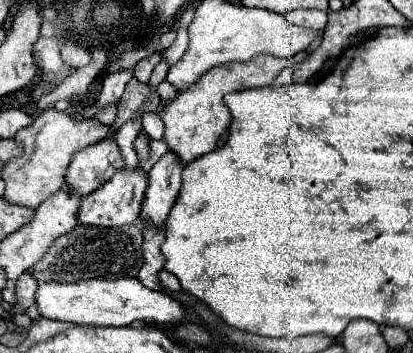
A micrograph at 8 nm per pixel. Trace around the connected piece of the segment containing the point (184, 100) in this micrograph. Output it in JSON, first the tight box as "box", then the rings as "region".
{"box":[161,54,289,164],"region":[[[261,54],[251,58],[251,62],[231,62],[227,66],[211,68],[207,74],[199,78],[199,82],[195,82],[195,86],[187,88],[185,92],[179,92],[177,98],[167,106],[165,114],[161,116],[165,122],[163,140],[167,142],[167,148],[173,154],[177,154],[181,164],[189,164],[193,162],[195,156],[211,152],[221,134],[225,134],[231,124],[231,114],[229,108],[223,104],[223,96],[233,90],[271,86],[275,76],[281,74],[287,66],[289,60],[269,58],[269,54]]]}

